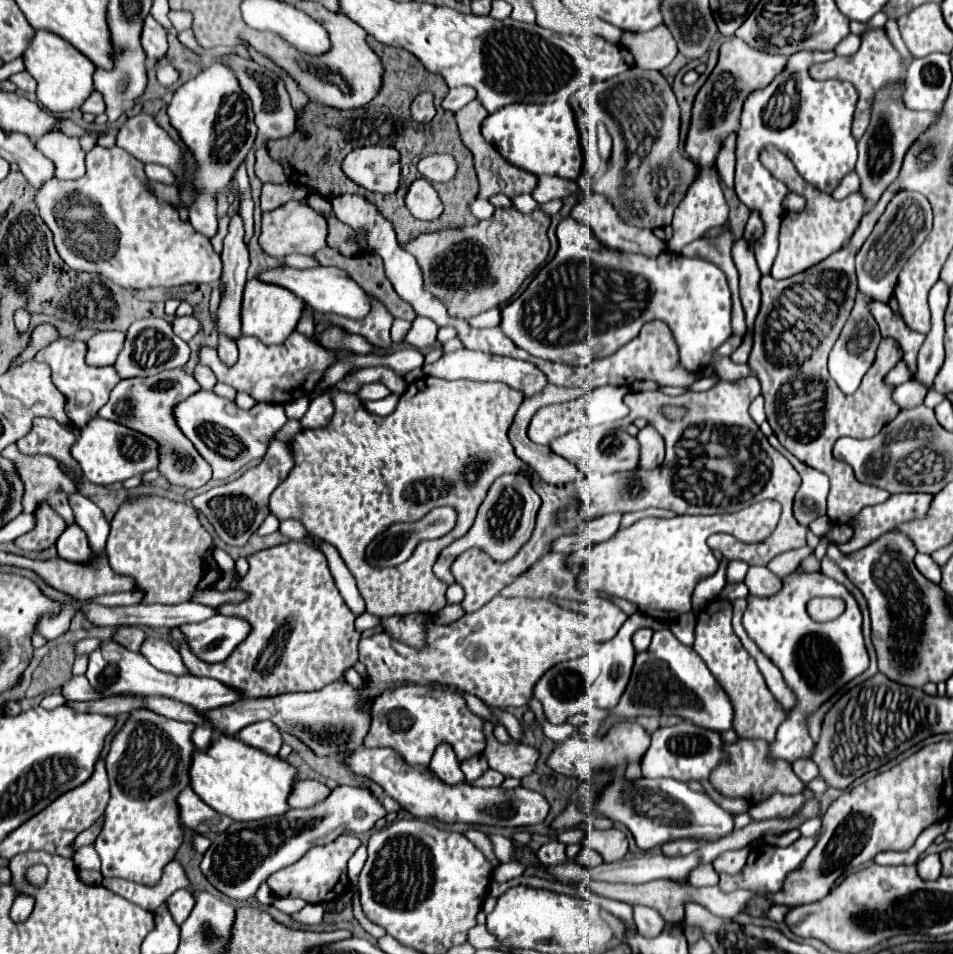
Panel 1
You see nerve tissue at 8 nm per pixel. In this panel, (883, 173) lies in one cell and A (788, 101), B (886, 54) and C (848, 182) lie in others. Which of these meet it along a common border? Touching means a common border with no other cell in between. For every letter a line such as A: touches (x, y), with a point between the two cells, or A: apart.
A: touches (857, 154)
B: touches (872, 104)
C: touches (859, 178)

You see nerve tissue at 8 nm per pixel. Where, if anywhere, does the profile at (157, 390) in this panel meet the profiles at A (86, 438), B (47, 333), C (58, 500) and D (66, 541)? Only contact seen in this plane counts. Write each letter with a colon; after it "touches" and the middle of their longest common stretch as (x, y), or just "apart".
A: touches (138, 431)
B: apart
C: apart
D: apart

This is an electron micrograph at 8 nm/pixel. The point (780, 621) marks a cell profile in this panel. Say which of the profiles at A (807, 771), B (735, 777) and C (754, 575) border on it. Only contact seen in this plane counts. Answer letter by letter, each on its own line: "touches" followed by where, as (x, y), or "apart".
A: touches (800, 758)
B: touches (776, 760)
C: touches (768, 596)

